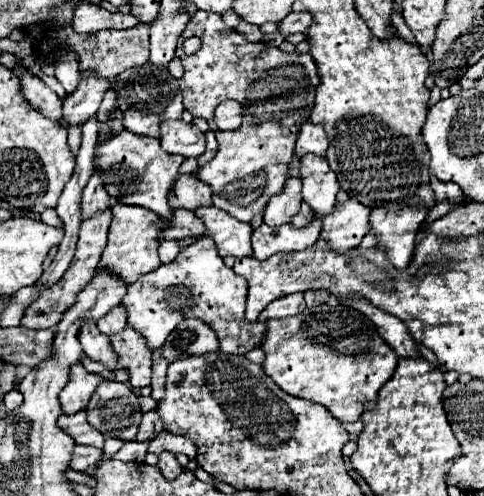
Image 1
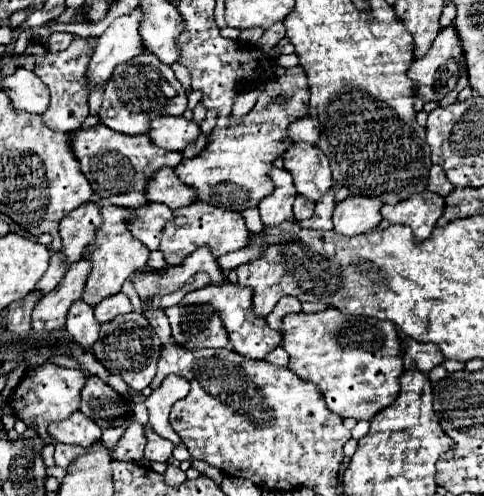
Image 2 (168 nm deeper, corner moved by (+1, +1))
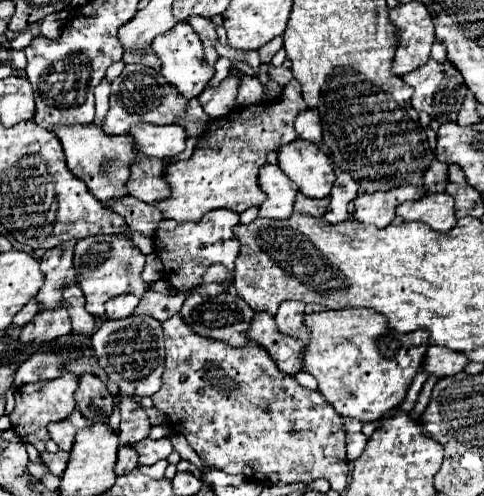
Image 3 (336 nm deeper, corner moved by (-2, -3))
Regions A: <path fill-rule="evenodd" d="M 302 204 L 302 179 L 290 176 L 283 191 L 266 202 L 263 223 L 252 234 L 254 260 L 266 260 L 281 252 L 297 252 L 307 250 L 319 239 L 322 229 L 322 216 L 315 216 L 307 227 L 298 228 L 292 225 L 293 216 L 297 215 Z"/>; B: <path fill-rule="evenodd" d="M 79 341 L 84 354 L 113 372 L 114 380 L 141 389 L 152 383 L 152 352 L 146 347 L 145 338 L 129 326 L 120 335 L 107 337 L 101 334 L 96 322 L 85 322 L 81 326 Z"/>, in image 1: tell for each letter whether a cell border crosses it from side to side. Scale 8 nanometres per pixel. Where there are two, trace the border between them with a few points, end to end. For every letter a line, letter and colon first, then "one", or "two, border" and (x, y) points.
A: two, border (264, 222), (272, 227), (283, 223), (290, 223)
B: two, border (110, 338), (109, 341), (117, 355), (117, 361), (128, 371), (129, 383)

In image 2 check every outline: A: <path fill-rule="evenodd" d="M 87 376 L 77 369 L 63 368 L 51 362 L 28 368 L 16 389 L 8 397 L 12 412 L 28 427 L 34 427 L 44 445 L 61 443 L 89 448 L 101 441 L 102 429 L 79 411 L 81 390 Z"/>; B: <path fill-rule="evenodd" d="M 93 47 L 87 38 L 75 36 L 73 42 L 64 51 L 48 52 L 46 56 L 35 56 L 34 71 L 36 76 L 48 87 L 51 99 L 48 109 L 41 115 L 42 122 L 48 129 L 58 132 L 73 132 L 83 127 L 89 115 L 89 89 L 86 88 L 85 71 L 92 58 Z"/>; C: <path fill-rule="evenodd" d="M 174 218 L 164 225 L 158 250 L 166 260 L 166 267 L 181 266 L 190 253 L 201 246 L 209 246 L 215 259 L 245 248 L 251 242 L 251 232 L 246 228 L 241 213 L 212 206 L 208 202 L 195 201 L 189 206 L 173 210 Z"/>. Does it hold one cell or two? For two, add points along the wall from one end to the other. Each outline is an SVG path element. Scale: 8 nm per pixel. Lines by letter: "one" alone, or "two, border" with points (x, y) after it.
A: two, border (78, 411), (74, 411), (64, 419), (53, 421), (46, 428), (54, 442)
B: one
C: one

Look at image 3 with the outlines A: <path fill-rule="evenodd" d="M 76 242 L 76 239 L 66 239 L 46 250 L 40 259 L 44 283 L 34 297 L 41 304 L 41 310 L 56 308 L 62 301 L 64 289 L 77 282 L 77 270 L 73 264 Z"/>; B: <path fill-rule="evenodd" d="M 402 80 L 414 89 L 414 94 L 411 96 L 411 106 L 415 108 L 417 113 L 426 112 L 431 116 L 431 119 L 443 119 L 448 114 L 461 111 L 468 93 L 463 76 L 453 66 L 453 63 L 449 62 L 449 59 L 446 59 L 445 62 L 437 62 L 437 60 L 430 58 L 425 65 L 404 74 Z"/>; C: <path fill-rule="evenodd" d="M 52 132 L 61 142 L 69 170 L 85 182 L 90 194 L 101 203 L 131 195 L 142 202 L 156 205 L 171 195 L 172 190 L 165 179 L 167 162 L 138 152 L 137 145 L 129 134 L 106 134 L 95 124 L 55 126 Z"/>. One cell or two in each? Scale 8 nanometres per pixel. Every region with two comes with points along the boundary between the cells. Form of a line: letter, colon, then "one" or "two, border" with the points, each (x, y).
A: one
B: one
C: two, border (140, 153), (130, 164), (127, 180), (128, 194)

